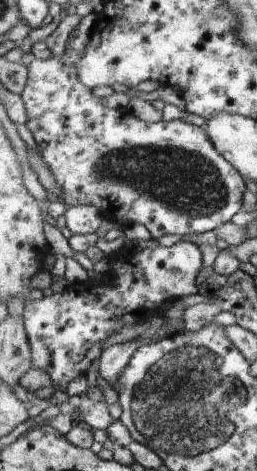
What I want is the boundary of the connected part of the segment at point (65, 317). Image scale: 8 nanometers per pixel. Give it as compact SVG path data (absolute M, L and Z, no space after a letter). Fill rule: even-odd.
M177 242L169 247L158 245L140 250L124 246L108 256L109 269L99 280L87 281L65 288L60 293L45 296L40 300L28 301L23 313L24 326L32 347L32 367L45 370L54 383L54 394L49 399L51 405L61 406L69 401L67 389L71 381L89 373L93 361L103 353L105 341L119 329L137 323L147 323L173 302L189 295L200 293L195 277L203 269L201 249L193 242Z

